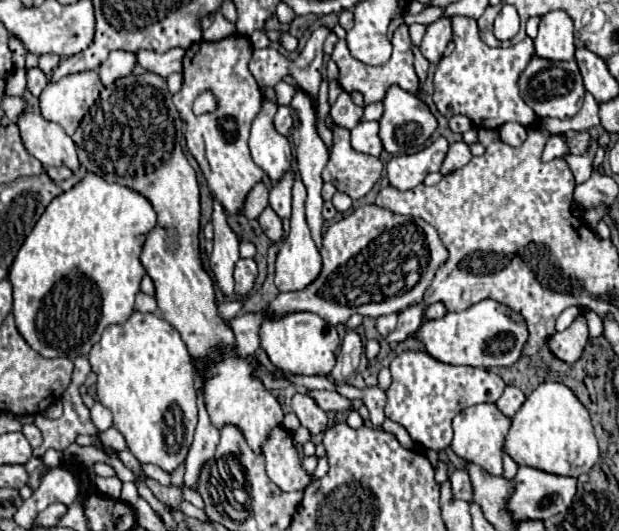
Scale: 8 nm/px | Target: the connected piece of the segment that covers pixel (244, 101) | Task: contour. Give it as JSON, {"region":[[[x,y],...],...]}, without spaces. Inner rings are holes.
{"region":[[[231,35],[215,43],[199,41],[191,45],[183,59],[183,87],[173,95],[173,103],[187,125],[187,149],[199,163],[211,193],[219,199],[229,215],[239,215],[243,211],[247,193],[265,177],[263,169],[253,163],[247,147],[251,123],[261,107],[261,89],[247,69],[251,51],[251,41],[243,35]],[[205,90],[215,93],[219,107],[215,113],[197,117],[193,115],[191,107],[195,97]]]}

